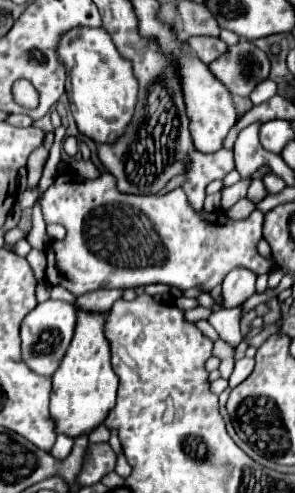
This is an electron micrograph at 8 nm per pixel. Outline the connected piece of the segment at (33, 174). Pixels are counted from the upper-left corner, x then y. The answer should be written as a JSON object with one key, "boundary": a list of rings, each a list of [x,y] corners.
{"boundary":[[[38,147],[30,155],[30,159],[28,159],[28,189],[34,189],[38,185],[46,159],[48,159],[48,149],[44,149],[44,147]]]}

